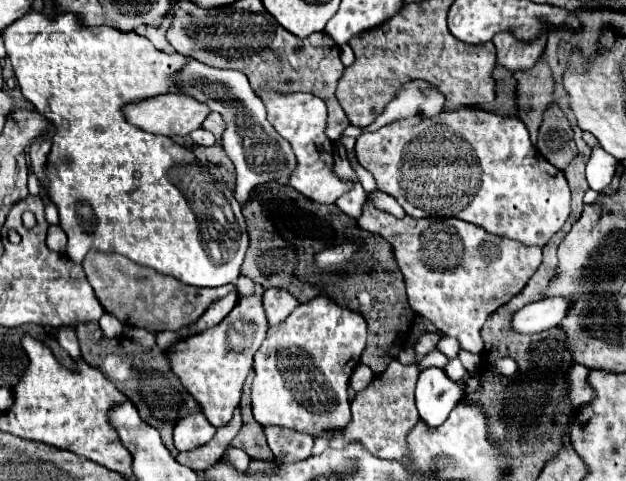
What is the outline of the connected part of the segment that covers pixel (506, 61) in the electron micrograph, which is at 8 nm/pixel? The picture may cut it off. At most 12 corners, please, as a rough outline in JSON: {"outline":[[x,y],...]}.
{"outline":[[506,31],[494,37],[496,65],[530,71],[544,53],[546,35],[520,43]]}

